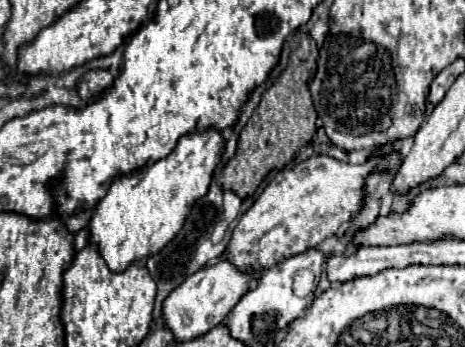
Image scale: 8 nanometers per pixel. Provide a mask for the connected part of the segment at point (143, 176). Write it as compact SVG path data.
M218 129L180 137L174 151L150 167L118 177L106 197L96 205L90 227L90 243L98 243L100 255L112 271L124 271L130 263L142 261L166 247L182 229L194 201L208 193L208 185L220 157L224 137Z

